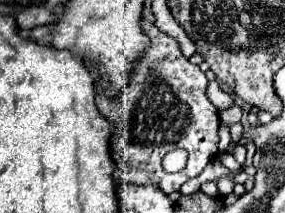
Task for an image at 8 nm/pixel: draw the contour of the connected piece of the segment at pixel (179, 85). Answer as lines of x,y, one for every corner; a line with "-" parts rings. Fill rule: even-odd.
143,19
141,27
145,31
145,35
149,37
149,45
147,51
143,51
143,55
135,61
133,73
131,73
131,81
129,87
123,95
119,97
107,97
107,95
97,95
95,103
99,107
99,111
113,121
115,125
115,135
111,139
113,145
113,155
117,159
117,173
115,177
123,183
135,183
135,185
157,185
163,193
173,193
179,191
179,187
191,179
197,177
207,163
211,163
213,159
219,157
219,109
209,101
207,97
207,77
205,73
193,65
179,49
177,41
171,39
169,35
161,33
151,21
-
173,149
185,149
189,153
189,161
185,165
185,169
177,171
177,173
167,173
163,169
163,157
173,151

